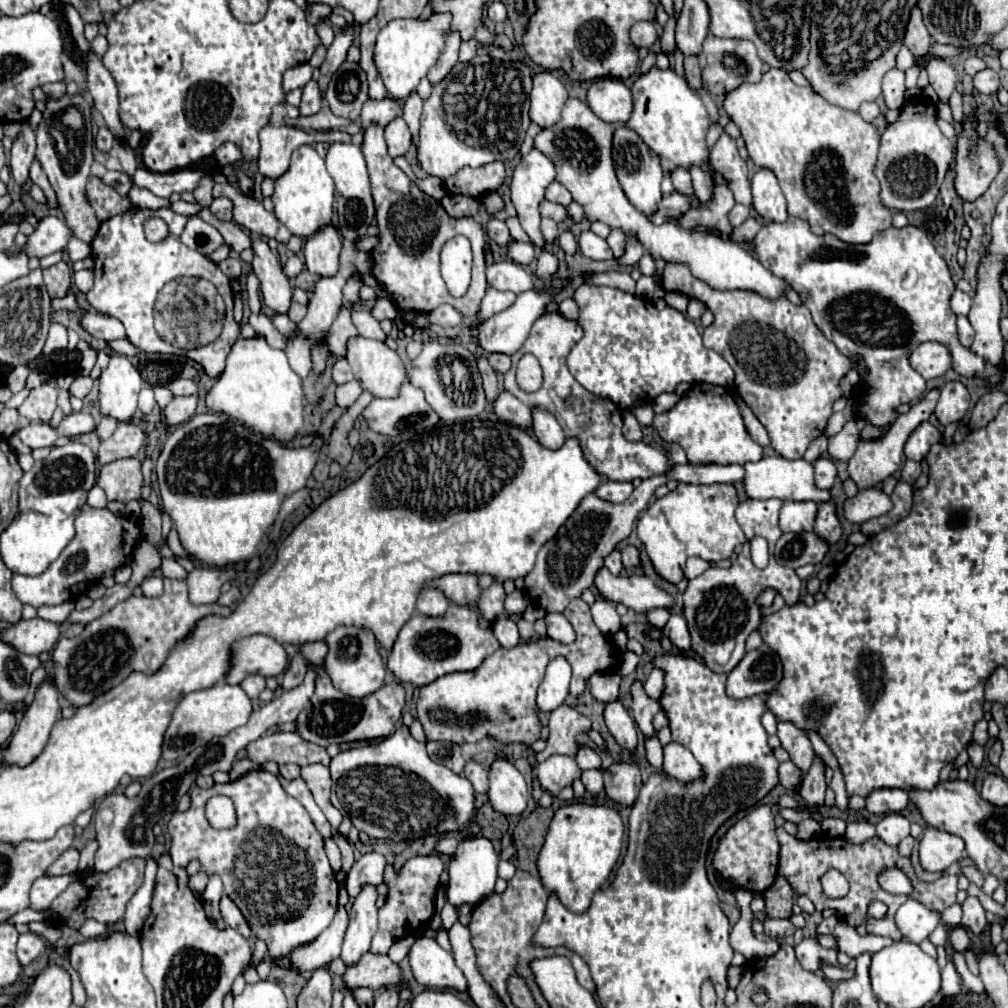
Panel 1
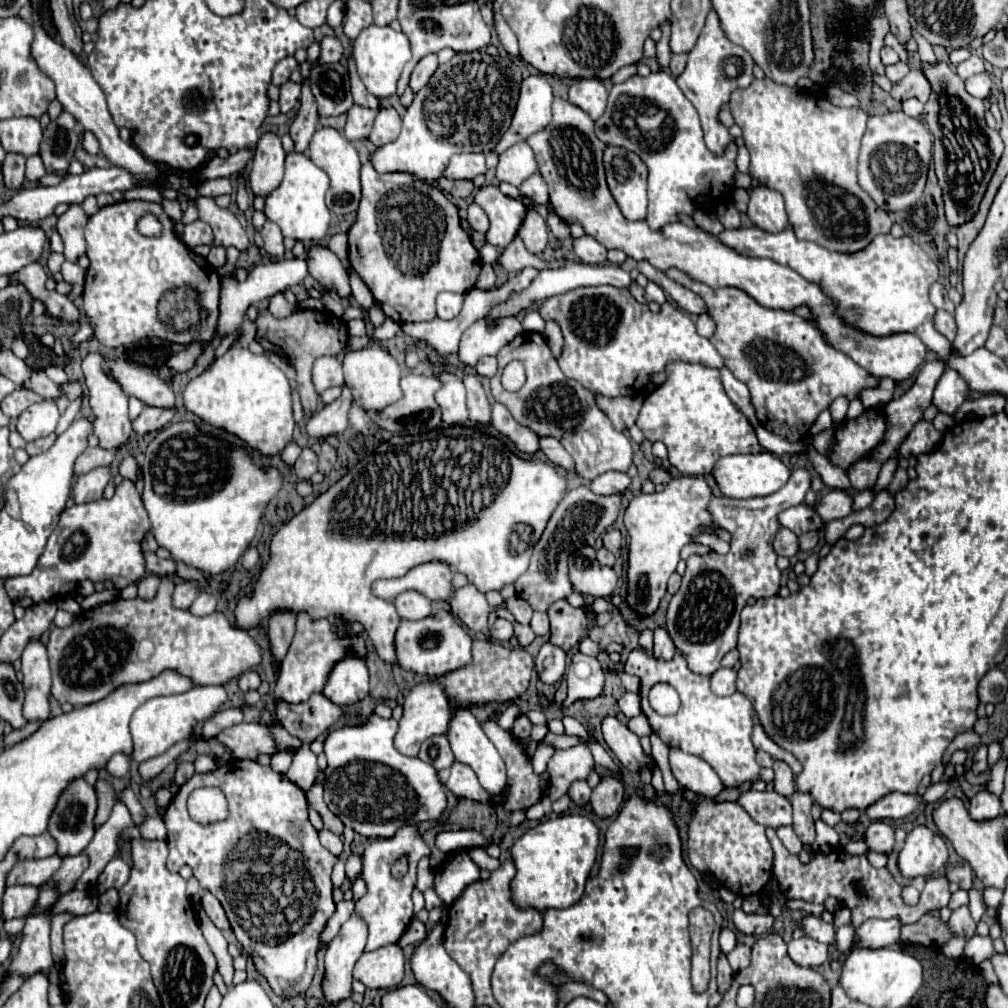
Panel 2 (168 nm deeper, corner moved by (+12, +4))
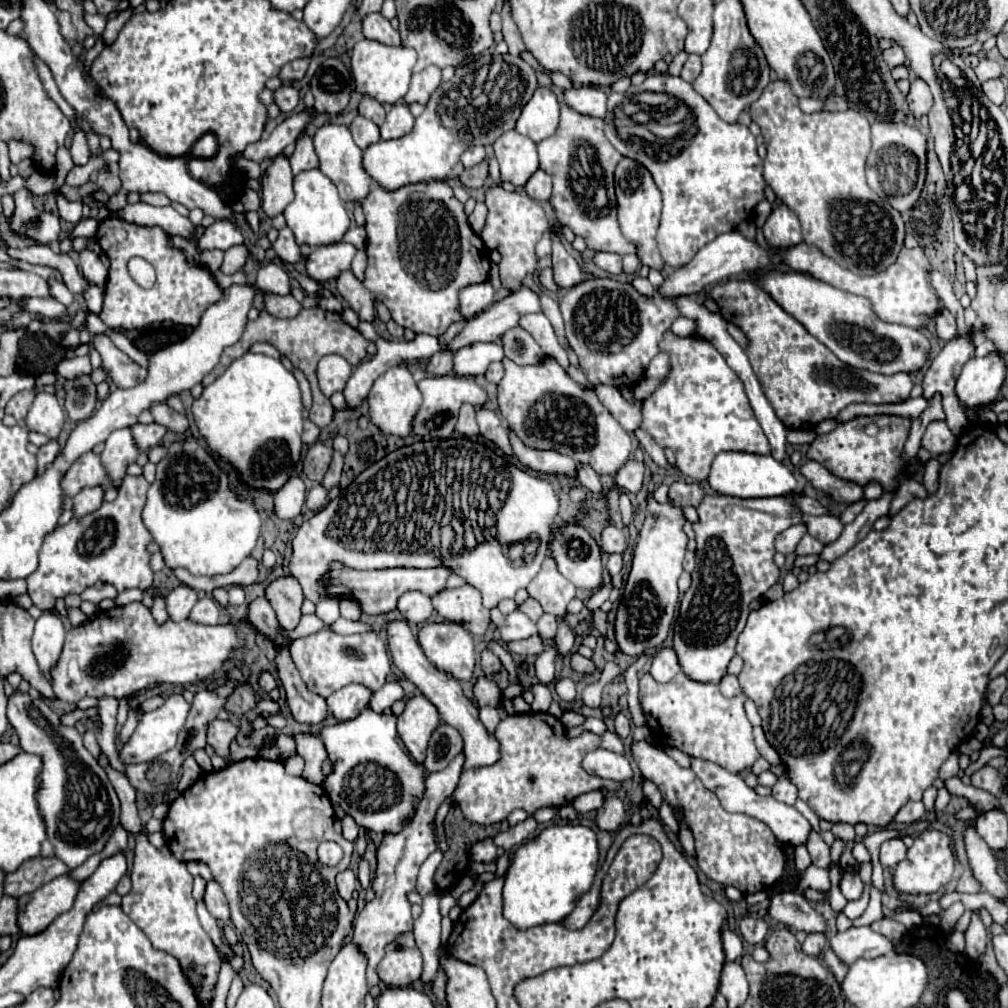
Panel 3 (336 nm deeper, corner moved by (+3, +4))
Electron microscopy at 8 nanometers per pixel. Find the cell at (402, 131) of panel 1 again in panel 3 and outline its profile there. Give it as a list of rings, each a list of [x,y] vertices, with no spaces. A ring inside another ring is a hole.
[[[398,102],[392,106],[392,110],[386,114],[384,124],[380,126],[382,140],[394,140],[406,136],[414,126],[414,118],[404,102]]]

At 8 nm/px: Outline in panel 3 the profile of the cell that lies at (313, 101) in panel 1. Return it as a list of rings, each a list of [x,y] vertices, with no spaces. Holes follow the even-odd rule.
[[[282,86],[274,92],[274,100],[278,104],[278,108],[288,114],[292,112],[296,106],[298,106],[298,100],[300,100],[300,92],[294,88],[294,86]]]

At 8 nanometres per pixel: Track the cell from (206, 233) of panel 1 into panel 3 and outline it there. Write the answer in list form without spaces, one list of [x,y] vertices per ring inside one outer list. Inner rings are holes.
[[[214,222],[212,226],[208,226],[200,238],[200,248],[202,250],[212,250],[212,248],[220,248],[220,250],[228,250],[234,244],[242,244],[244,236],[242,232],[234,232],[232,224],[226,222]]]

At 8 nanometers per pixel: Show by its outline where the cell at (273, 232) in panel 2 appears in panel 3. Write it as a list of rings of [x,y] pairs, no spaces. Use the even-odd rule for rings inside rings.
[[[286,226],[286,228],[282,228],[282,230],[278,230],[278,238],[276,238],[276,242],[272,244],[272,248],[276,250],[276,256],[280,258],[280,260],[284,260],[284,262],[290,262],[290,264],[296,264],[296,262],[300,262],[300,248],[298,248],[298,244],[294,242],[294,234],[290,232],[290,228]]]

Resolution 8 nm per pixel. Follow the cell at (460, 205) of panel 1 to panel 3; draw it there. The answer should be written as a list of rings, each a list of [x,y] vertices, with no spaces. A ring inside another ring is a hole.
[[[484,160],[482,164],[478,164],[474,168],[464,170],[462,176],[460,176],[460,182],[466,188],[480,188],[480,186],[484,186],[486,178],[488,178],[488,160]]]

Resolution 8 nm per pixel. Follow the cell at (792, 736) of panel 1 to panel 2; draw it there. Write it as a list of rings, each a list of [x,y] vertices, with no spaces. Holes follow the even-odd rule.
[[[775,762],[773,764],[773,770],[775,770],[775,778],[773,778],[773,788],[777,794],[785,796],[785,798],[791,798],[791,794],[795,792],[795,784],[793,784],[793,772],[791,768],[785,764],[785,762]]]

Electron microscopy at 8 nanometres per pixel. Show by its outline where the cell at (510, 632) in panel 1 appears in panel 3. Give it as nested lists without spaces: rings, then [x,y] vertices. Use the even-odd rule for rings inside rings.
[[[520,610],[510,612],[504,620],[504,624],[500,626],[500,636],[506,644],[512,640],[522,640],[528,636],[534,636],[534,634],[538,634],[536,624],[526,614],[522,614]]]

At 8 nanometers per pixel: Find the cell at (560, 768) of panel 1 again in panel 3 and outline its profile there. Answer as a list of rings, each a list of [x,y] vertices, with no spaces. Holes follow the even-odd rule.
[[[596,748],[594,752],[588,752],[582,760],[582,768],[598,778],[608,778],[608,780],[628,780],[632,778],[632,768],[628,760],[620,754],[614,754],[604,748]]]

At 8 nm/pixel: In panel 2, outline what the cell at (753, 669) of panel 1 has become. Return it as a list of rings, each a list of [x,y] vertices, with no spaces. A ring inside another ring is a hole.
[[[719,668],[711,676],[711,690],[717,696],[731,696],[737,690],[735,688],[735,678],[737,678],[737,670],[733,670],[733,668]]]

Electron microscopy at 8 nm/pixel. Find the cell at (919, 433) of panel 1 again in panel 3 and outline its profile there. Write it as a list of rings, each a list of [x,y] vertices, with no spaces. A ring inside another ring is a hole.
[[[930,422],[926,428],[926,434],[922,438],[922,448],[926,448],[932,456],[942,456],[948,454],[956,448],[956,436],[950,432],[946,422]]]

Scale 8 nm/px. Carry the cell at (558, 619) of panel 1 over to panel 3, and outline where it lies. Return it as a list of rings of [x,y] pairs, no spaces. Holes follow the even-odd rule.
[[[544,614],[544,616],[536,622],[536,626],[538,626],[538,634],[540,634],[540,636],[552,640],[552,638],[556,636],[556,630],[558,630],[558,620],[556,620],[556,616]]]

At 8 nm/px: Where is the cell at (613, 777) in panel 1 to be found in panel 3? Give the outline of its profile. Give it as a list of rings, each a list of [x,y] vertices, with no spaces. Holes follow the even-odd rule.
[[[610,794],[606,800],[604,800],[604,806],[598,810],[598,816],[596,816],[596,822],[602,830],[608,830],[608,832],[614,832],[618,830],[626,820],[626,808],[624,808],[624,802],[616,796],[616,794]]]

